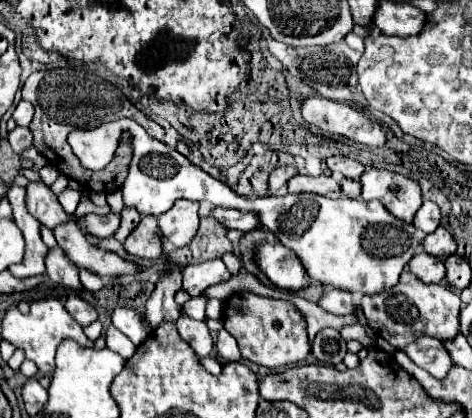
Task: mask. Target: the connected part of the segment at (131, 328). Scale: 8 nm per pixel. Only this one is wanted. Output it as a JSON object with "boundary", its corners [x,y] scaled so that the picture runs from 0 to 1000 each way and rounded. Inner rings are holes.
{"boundary":[[[248,734],[239,744],[239,778],[252,792],[261,792],[286,825],[294,825],[316,801],[307,778],[303,778],[303,768],[299,768],[299,754],[286,739],[256,744],[256,734]]]}

